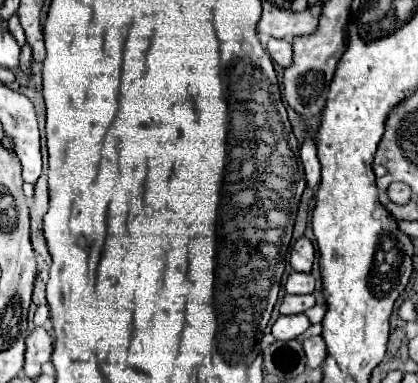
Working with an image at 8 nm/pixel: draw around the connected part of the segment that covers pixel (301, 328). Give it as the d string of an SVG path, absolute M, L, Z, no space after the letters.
M280 315L272 325L272 335L278 341L290 341L298 339L298 335L302 335L308 327L310 321L306 315Z

